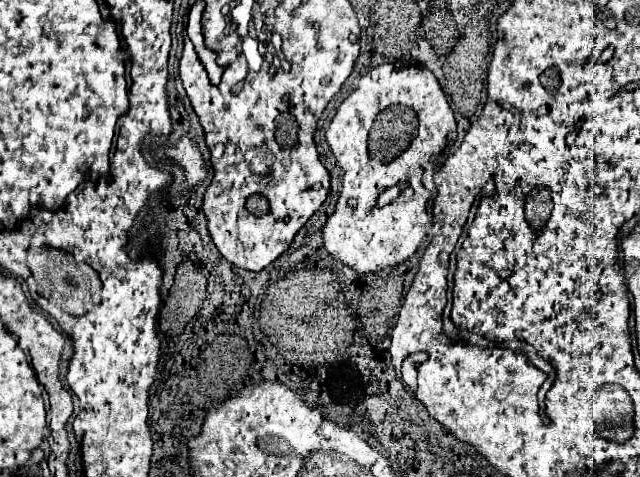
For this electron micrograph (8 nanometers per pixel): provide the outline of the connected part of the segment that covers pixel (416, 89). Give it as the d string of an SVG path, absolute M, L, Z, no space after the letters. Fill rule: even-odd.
M381 64L367 72L359 80L359 86L343 100L325 134L337 164L345 172L335 211L323 226L327 252L343 264L351 266L357 274L377 274L381 270L393 270L409 256L413 256L427 236L427 204L430 200L432 211L433 199L437 195L434 176L439 168L435 167L435 160L445 150L449 140L447 136L451 136L455 128L455 114L449 106L449 100L429 68L405 66L397 70L393 68L393 64ZM395 184L405 186L401 196L387 206L377 206L379 196Z

